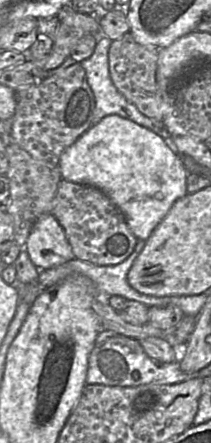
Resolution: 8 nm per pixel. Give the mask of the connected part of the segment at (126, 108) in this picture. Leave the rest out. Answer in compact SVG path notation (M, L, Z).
M98 36L93 54L80 62L95 99L92 124L98 123L107 115L116 114L148 128L165 141L171 140L171 135L163 123L142 114L113 84L108 60L111 43L112 40L109 37Z

